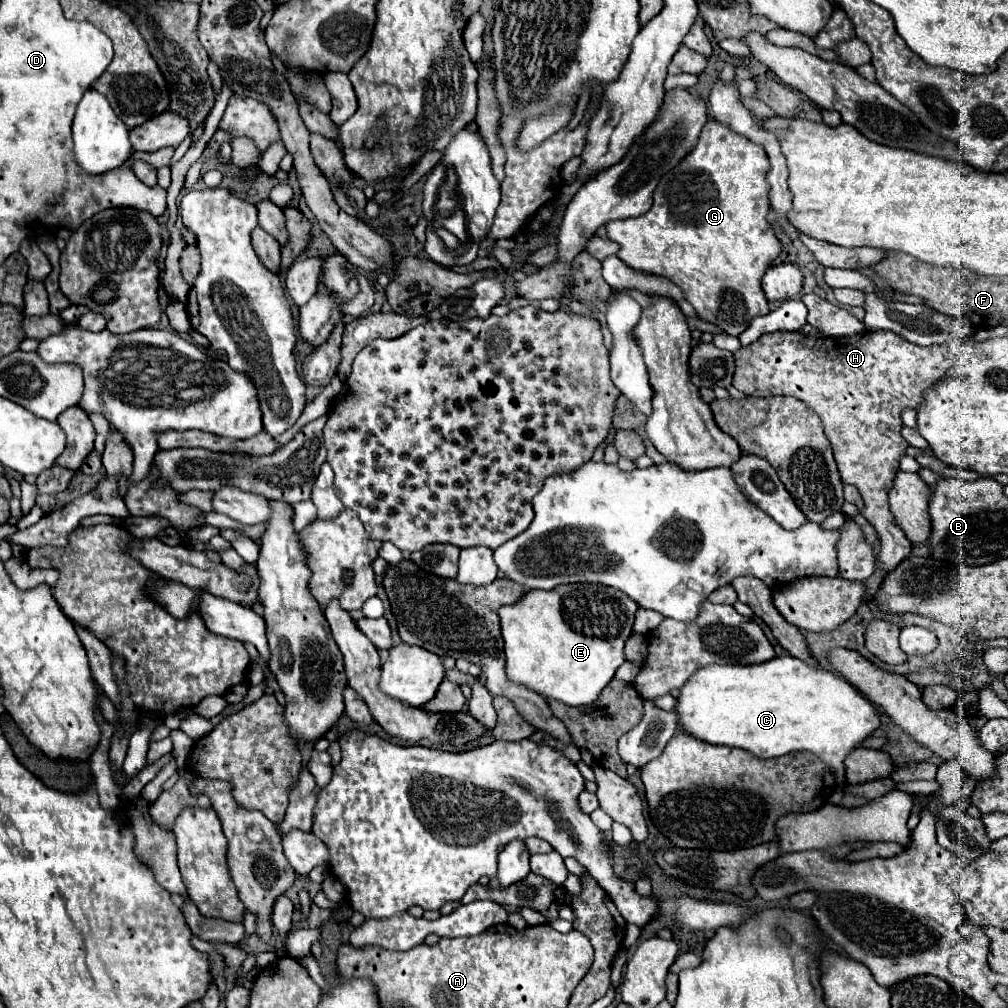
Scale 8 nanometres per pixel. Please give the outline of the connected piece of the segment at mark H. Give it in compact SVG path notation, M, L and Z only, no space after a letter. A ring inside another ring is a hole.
M885 330L861 332L845 338L807 338L797 332L773 332L765 334L755 344L735 352L737 370L733 376L733 386L737 390L749 396L793 396L797 400L803 400L821 418L823 432L833 444L833 454L837 460L841 480L845 484L853 484L859 490L865 502L863 516L879 532L881 550L877 554L877 560L887 572L895 570L911 554L911 542L905 538L903 530L893 524L887 504L887 494L893 486L895 472L899 470L899 460L905 456L905 450L909 446L901 436L903 422L899 418L899 412L903 408L921 406L923 390L937 382L953 364L953 360L945 356L945 346L923 348Z

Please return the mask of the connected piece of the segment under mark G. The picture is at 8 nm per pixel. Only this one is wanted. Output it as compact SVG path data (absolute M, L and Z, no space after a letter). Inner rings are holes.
M709 118L701 132L699 144L661 178L655 190L653 208L641 218L609 222L607 238L621 246L617 256L631 268L667 276L675 282L685 292L687 302L691 302L701 320L719 326L731 336L739 336L755 316L769 312L761 290L761 278L781 252L781 244L767 222L767 172L769 158L761 146Z

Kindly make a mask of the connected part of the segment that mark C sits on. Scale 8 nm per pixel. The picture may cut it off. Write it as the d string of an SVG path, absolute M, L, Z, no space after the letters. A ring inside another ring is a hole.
M789 654L775 656L773 660L755 666L703 668L693 676L693 680L689 680L689 684L685 684L685 688L681 688L677 700L679 704L675 712L679 714L679 726L691 736L709 744L739 746L753 752L757 758L777 758L789 752L811 752L829 766L839 786L845 782L843 760L881 728L881 718L875 704L869 702L853 684L827 668L809 666Z

